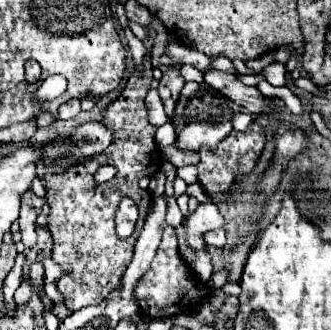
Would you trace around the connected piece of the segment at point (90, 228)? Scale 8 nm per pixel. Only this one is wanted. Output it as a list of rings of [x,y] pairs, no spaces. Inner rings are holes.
[[[146,55],[144,73],[132,73],[120,99],[114,101],[104,113],[102,123],[114,133],[114,141],[110,143],[110,147],[92,161],[84,161],[58,175],[46,175],[46,203],[50,205],[46,227],[52,233],[54,243],[52,259],[62,269],[62,277],[56,281],[56,287],[70,311],[77,311],[86,305],[98,305],[102,299],[106,299],[106,295],[110,295],[110,291],[116,291],[116,287],[120,287],[120,279],[134,253],[138,231],[142,231],[142,219],[146,219],[148,215],[152,197],[148,191],[138,187],[138,181],[142,177],[152,177],[162,165],[160,149],[154,143],[156,127],[148,123],[144,107],[144,97],[150,89],[150,81],[152,63]],[[102,165],[114,165],[118,173],[112,181],[98,185],[94,181],[94,173]],[[124,197],[130,197],[140,211],[136,229],[128,239],[120,239],[114,229],[114,215]]]

